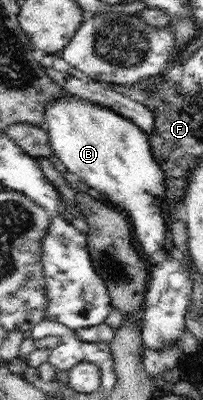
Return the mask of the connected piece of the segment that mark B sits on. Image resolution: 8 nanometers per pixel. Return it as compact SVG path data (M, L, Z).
M72 93L46 105L44 128L49 134L51 151L61 164L88 186L99 190L104 200L130 218L135 237L147 257L159 255L169 228L165 213L165 172L151 153L147 134L113 109Z

